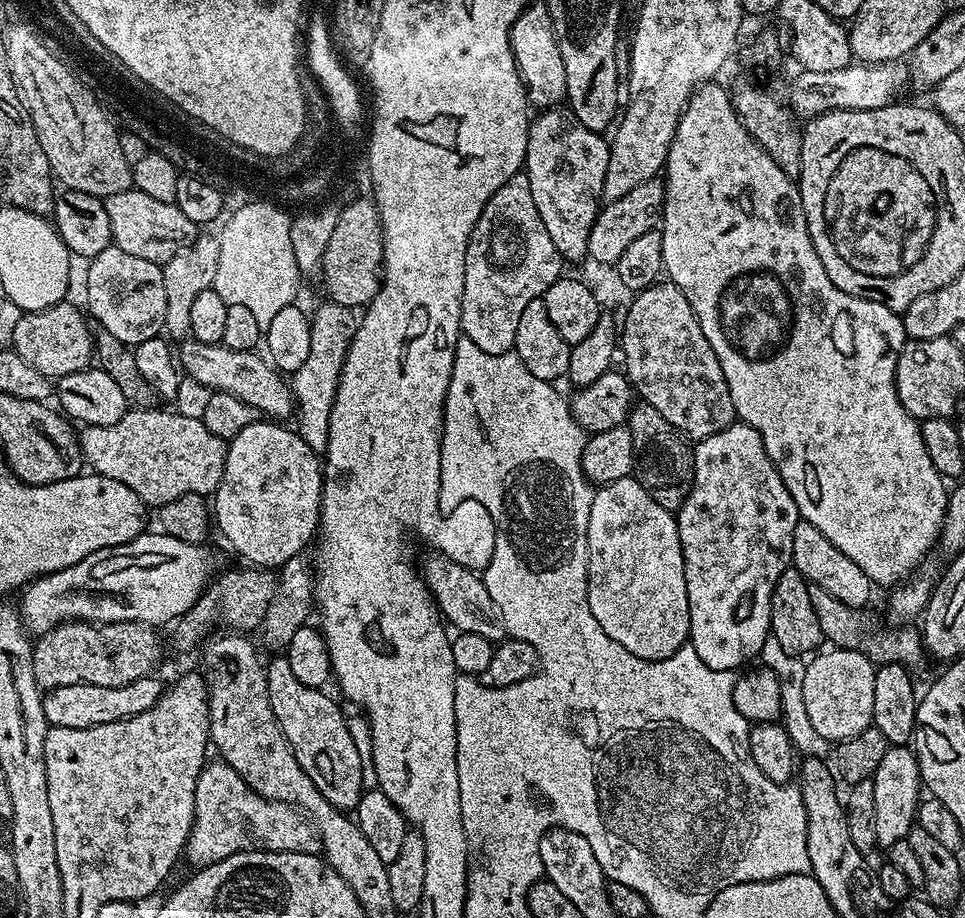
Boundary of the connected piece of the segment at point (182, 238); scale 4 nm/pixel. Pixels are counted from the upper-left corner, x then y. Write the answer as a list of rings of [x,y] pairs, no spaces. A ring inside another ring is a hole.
[[[135,187],[107,197],[104,205],[106,214],[110,214],[112,244],[126,250],[126,254],[134,254],[134,258],[146,258],[161,266],[181,248],[191,244],[198,232],[198,225],[190,222],[175,203],[159,201]]]

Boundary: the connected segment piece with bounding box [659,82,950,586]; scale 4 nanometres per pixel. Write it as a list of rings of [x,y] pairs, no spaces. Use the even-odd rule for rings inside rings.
[[[709,82],[700,85],[688,100],[688,104],[684,107],[684,113],[680,116],[680,121],[676,127],[676,133],[672,139],[672,145],[668,151],[668,160],[664,164],[662,173],[664,182],[664,206],[662,209],[662,227],[659,229],[662,234],[662,258],[664,259],[664,272],[667,279],[671,283],[678,286],[678,290],[682,290],[682,294],[686,294],[686,302],[690,302],[690,306],[694,310],[694,314],[698,318],[698,326],[702,326],[702,334],[706,334],[706,342],[710,342],[710,346],[714,350],[714,354],[718,354],[718,362],[722,366],[722,374],[726,378],[726,386],[730,386],[730,398],[734,398],[734,406],[736,407],[736,415],[743,423],[749,424],[754,430],[758,430],[758,434],[762,438],[762,442],[766,446],[766,454],[774,462],[774,466],[778,470],[778,474],[782,478],[782,482],[786,486],[786,490],[790,490],[790,494],[794,498],[794,502],[798,506],[802,519],[810,522],[814,526],[818,526],[818,530],[822,534],[826,534],[826,538],[830,538],[830,542],[834,542],[834,546],[838,546],[838,550],[842,550],[842,554],[846,554],[846,558],[850,558],[850,562],[854,562],[854,566],[858,566],[858,570],[862,570],[862,574],[866,574],[866,578],[872,580],[873,585],[888,584],[887,586],[896,586],[901,582],[909,579],[915,573],[921,564],[925,563],[927,554],[931,548],[937,547],[940,539],[940,531],[944,525],[944,515],[948,509],[949,489],[944,489],[946,485],[945,477],[938,474],[938,470],[934,470],[934,462],[930,462],[930,454],[926,454],[926,442],[922,442],[922,434],[920,433],[920,424],[912,415],[905,410],[902,402],[898,398],[898,390],[896,389],[896,363],[900,357],[900,352],[906,343],[904,334],[904,322],[899,312],[892,312],[886,306],[882,306],[873,300],[863,300],[857,296],[846,294],[842,290],[838,290],[838,286],[834,286],[834,282],[830,282],[830,274],[826,274],[826,266],[822,266],[822,258],[818,258],[818,250],[814,250],[814,242],[808,233],[806,226],[806,214],[802,210],[802,198],[797,181],[784,173],[782,166],[778,166],[778,162],[774,162],[774,158],[770,158],[766,154],[766,150],[762,150],[762,146],[758,146],[758,142],[754,142],[754,138],[746,130],[746,126],[742,126],[742,122],[738,118],[738,114],[732,105],[732,98],[729,89],[724,89],[720,82]]]

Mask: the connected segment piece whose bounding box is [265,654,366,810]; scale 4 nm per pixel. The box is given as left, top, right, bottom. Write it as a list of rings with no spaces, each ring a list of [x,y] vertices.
[[[287,655],[273,656],[276,657],[267,661],[265,671],[270,706],[286,742],[292,747],[294,758],[298,758],[298,766],[302,766],[310,782],[322,790],[322,798],[329,800],[335,808],[355,810],[365,787],[366,760],[360,757],[360,748],[339,706],[327,696],[327,691],[302,686],[290,671]]]

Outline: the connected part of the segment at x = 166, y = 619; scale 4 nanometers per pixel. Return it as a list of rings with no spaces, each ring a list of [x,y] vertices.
[[[148,530],[129,544],[103,548],[66,570],[37,576],[19,597],[18,615],[25,629],[36,638],[65,622],[171,625],[198,602],[210,583],[211,572],[212,564],[204,546],[170,538],[159,530]]]

